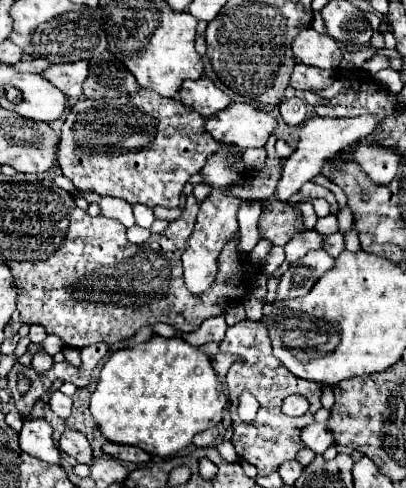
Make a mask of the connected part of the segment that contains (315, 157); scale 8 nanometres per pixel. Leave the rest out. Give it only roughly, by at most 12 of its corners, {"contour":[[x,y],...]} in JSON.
{"contour":[[309,117],[275,195],[287,201],[377,117]]}

